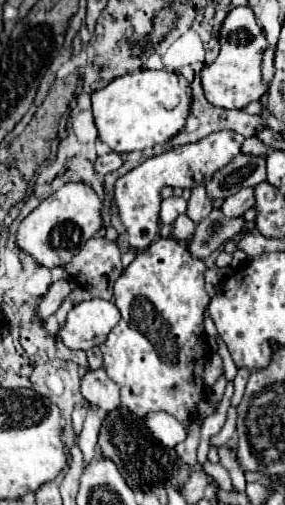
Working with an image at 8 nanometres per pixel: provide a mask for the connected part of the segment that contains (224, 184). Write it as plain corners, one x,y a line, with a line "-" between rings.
237,155
207,183
207,195
215,201
235,195
241,187
255,187
267,179
265,155

